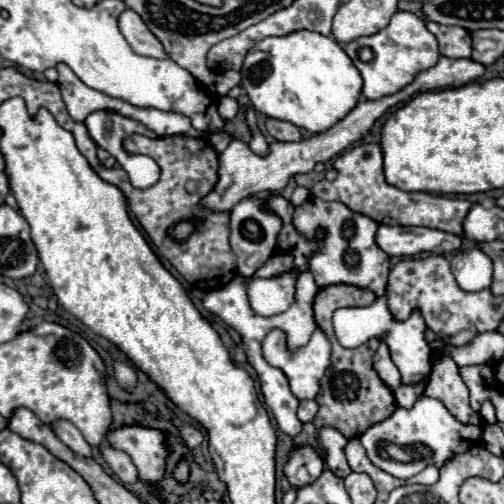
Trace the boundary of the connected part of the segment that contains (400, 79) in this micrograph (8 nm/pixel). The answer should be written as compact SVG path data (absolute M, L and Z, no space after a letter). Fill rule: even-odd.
M406 11L394 13L390 25L384 31L370 37L360 37L348 43L344 51L354 61L356 69L364 79L362 95L366 99L382 99L386 95L398 93L400 89L410 85L420 71L434 67L440 59L436 37L426 29L424 21L418 15Z

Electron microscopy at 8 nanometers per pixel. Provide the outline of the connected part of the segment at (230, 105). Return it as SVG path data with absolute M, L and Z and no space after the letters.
M220 97L218 99L218 113L224 119L232 119L238 113L238 107L240 105L238 105L236 99L230 99L230 97Z

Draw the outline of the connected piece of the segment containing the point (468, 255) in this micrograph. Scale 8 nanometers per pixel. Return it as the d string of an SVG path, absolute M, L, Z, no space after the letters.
M478 247L462 249L452 257L452 273L464 291L482 291L492 283L492 261Z

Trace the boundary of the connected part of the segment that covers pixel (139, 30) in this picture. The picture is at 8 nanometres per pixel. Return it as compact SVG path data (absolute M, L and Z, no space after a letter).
M126 9L120 15L118 27L122 29L122 35L134 53L144 55L144 57L154 57L154 59L166 57L162 43L150 33L150 29L144 25L142 17L138 13L134 13L132 9Z

